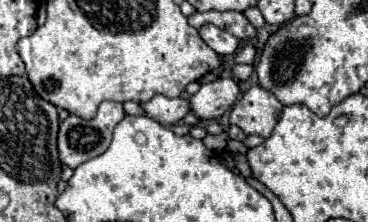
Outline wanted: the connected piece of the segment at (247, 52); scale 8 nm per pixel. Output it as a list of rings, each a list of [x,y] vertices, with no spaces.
[[[246,42],[246,44],[236,52],[236,62],[254,64],[254,58],[256,58],[256,46],[254,46],[254,42]]]

